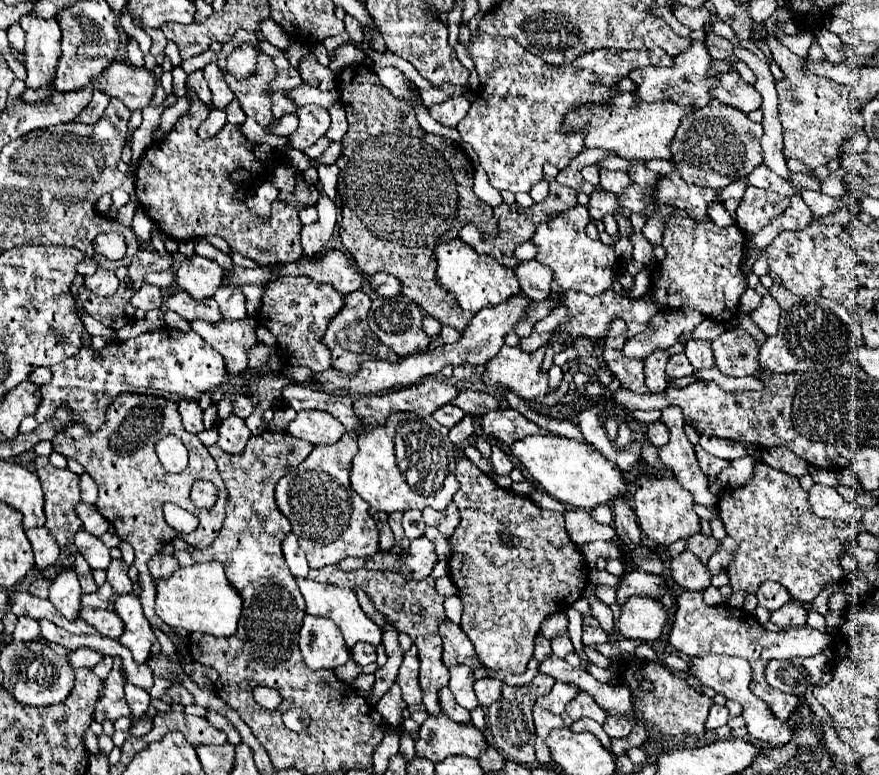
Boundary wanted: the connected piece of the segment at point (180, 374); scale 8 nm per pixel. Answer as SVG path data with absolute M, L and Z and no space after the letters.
M159 328L125 342L107 344L101 350L101 362L93 360L93 350L81 348L77 356L51 366L51 372L53 380L41 386L43 402L35 414L37 422L45 422L47 418L51 418L55 408L65 402L77 412L71 424L85 422L87 430L99 430L99 426L105 422L105 410L117 394L155 388L179 394L181 398L195 398L195 394L199 392L217 390L227 376L227 366L225 358L195 330L181 332Z

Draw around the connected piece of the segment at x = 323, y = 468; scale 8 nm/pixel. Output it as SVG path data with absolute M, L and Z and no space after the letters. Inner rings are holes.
M347 432L335 444L319 444L275 488L277 506L283 510L307 554L311 568L337 564L345 556L365 558L379 552L379 534L369 514L369 504L351 488L351 460L357 454L357 434Z

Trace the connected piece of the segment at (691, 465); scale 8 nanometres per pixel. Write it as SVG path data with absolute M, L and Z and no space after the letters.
M671 406L669 410L663 410L661 420L669 428L671 438L665 446L659 448L659 458L675 470L677 480L691 492L695 503L715 508L717 497L710 492L708 478L699 468L693 444L683 432L685 422L681 410L677 410L677 406Z

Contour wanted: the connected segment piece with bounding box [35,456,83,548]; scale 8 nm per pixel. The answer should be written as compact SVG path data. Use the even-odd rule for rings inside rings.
M37 456L37 460L35 460L35 472L41 478L43 492L45 492L45 516L47 516L45 528L57 540L59 548L69 546L69 544L73 544L75 532L83 526L81 520L75 514L75 504L81 500L79 498L79 474L71 472L69 468L65 468L65 470L55 468L49 462L49 458L45 458L45 456Z

